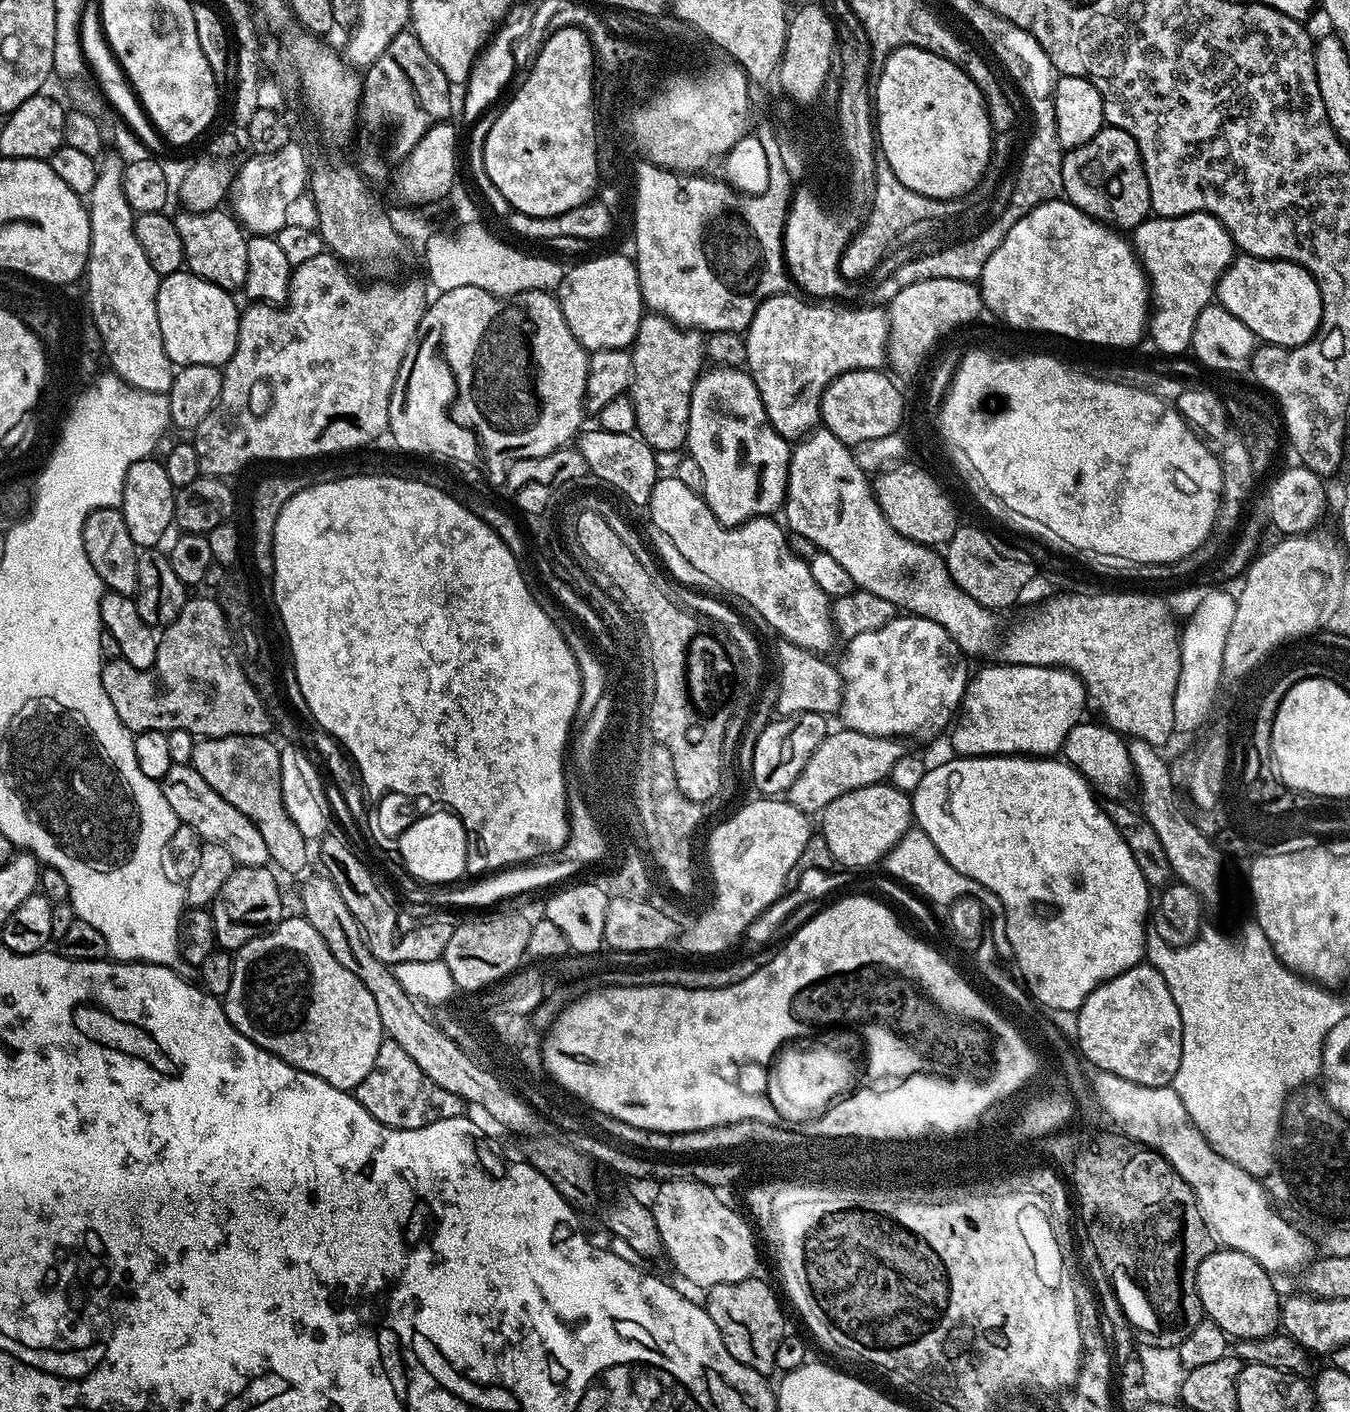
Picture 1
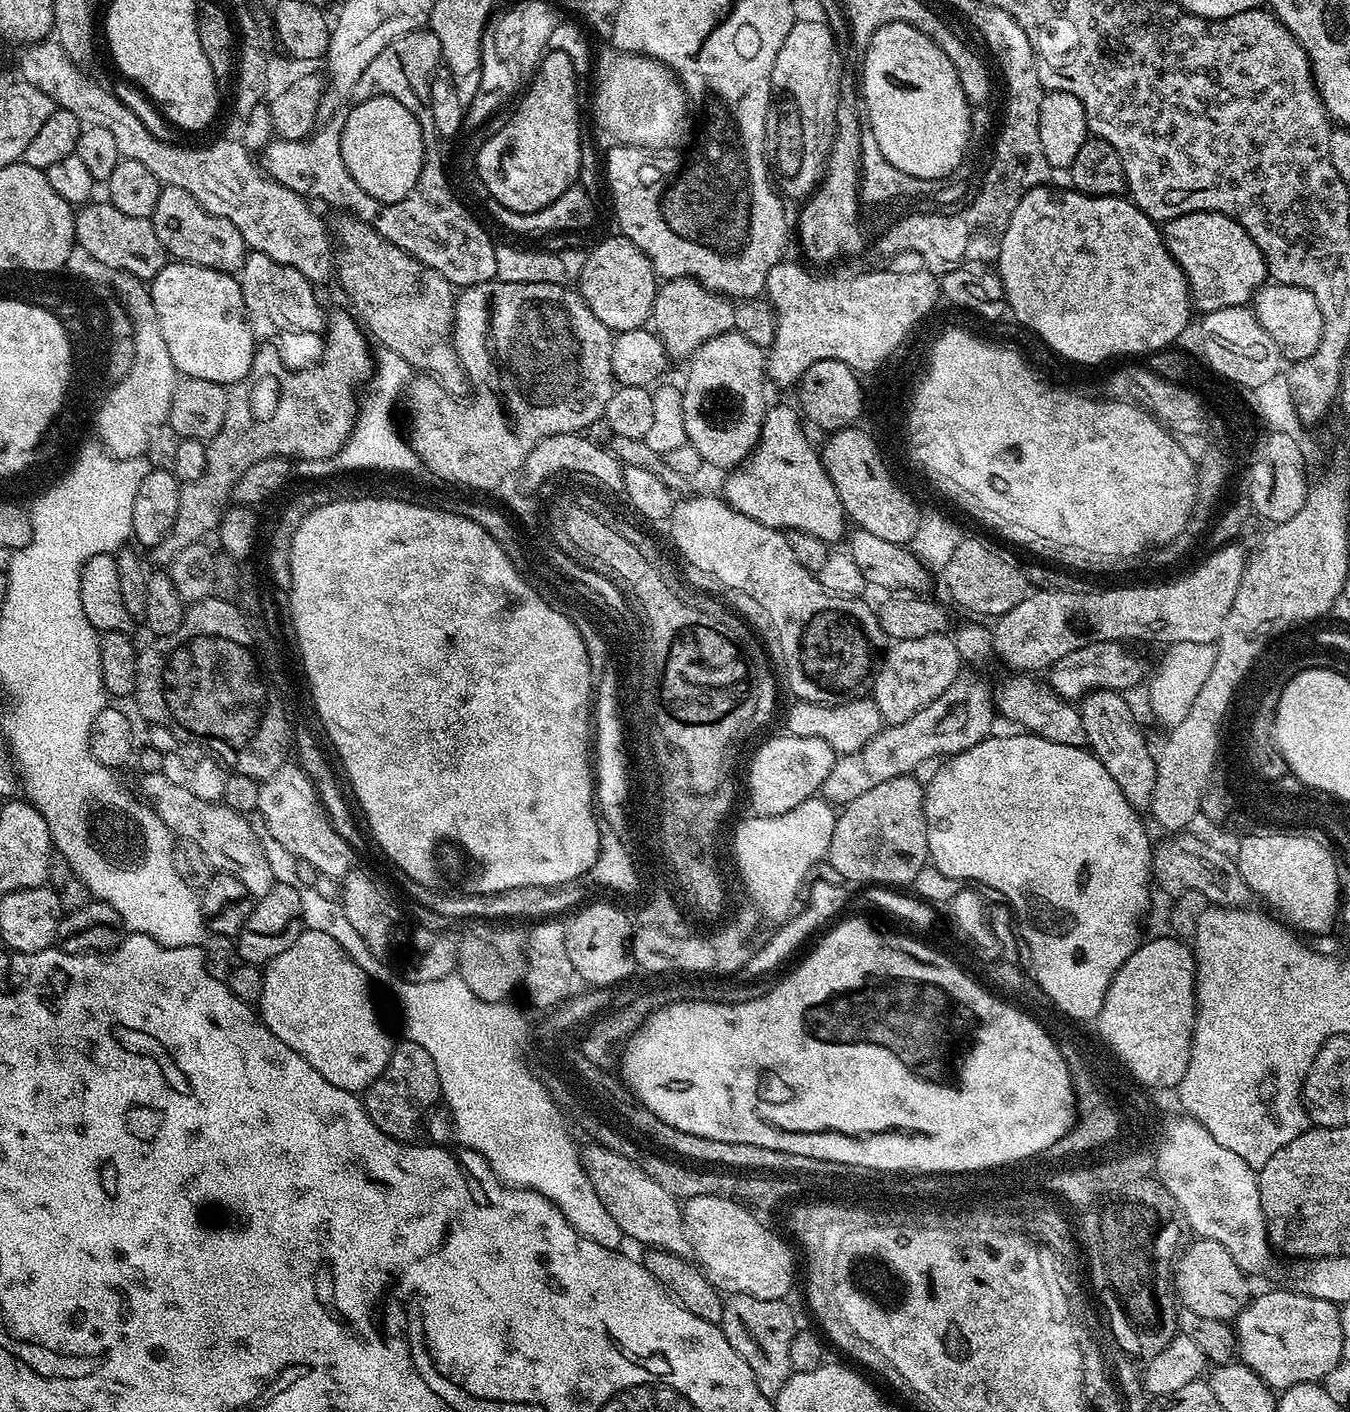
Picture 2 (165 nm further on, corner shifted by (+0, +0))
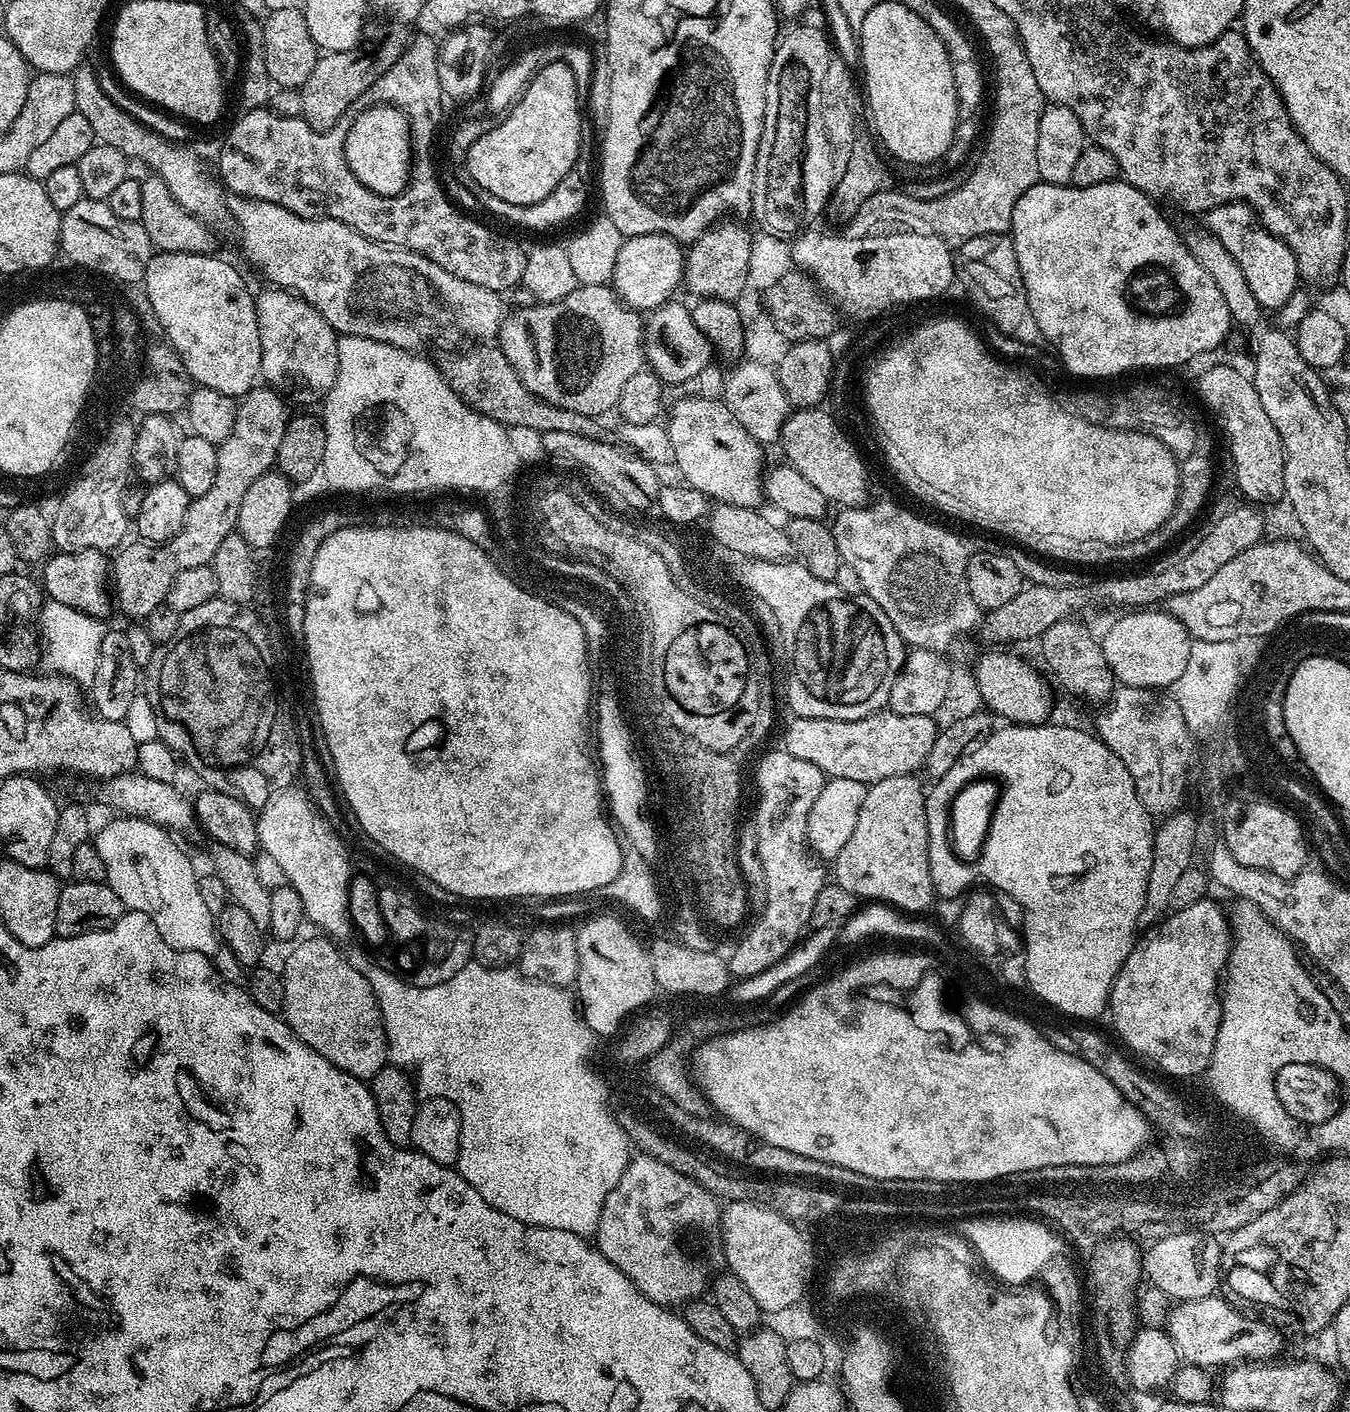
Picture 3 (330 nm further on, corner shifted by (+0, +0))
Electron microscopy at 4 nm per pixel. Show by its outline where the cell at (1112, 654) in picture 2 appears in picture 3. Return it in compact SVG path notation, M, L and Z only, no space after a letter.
M1158 608L1132 610L1119 616L1122 617L1116 619L1107 628L1104 636L1102 634L1100 638L1103 657L1106 658L1107 665L1110 666L1110 670L1112 673L1114 673L1116 680L1121 685L1132 685L1138 686L1139 688L1155 688L1157 690L1162 690L1165 688L1173 687L1176 680L1178 678L1182 678L1182 670L1186 670L1186 658L1190 658L1190 646L1192 645L1193 639L1188 635L1186 626L1184 626L1182 622L1178 620L1178 618L1172 616L1171 613L1169 613L1167 610L1161 610Z

